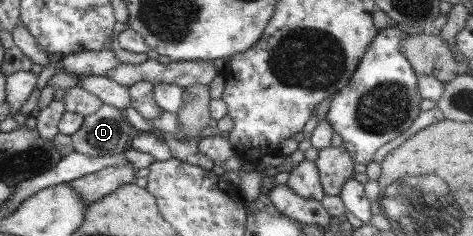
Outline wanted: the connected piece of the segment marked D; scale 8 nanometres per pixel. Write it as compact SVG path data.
M101 104L96 112L83 117L80 128L70 135L72 150L90 158L120 154L128 148L131 129L120 109Z

